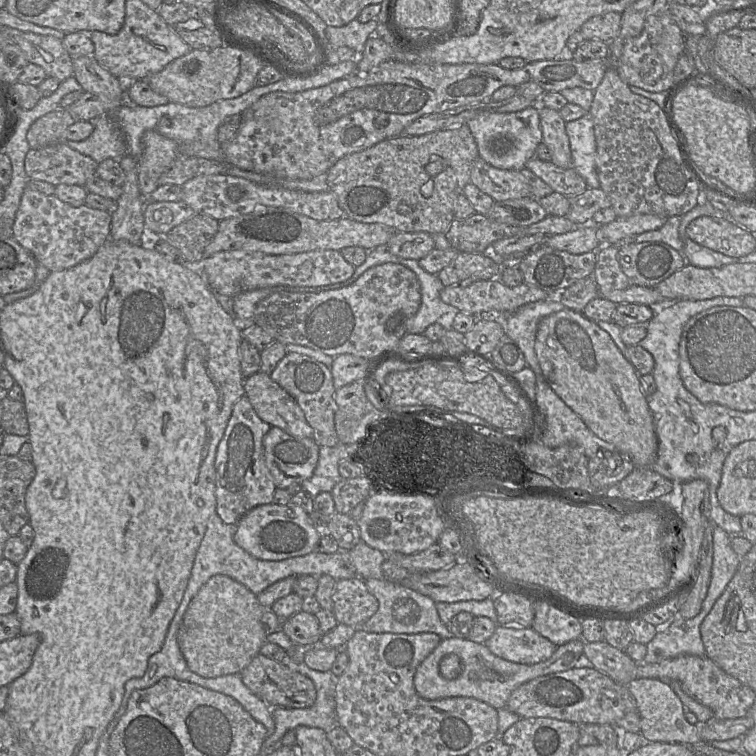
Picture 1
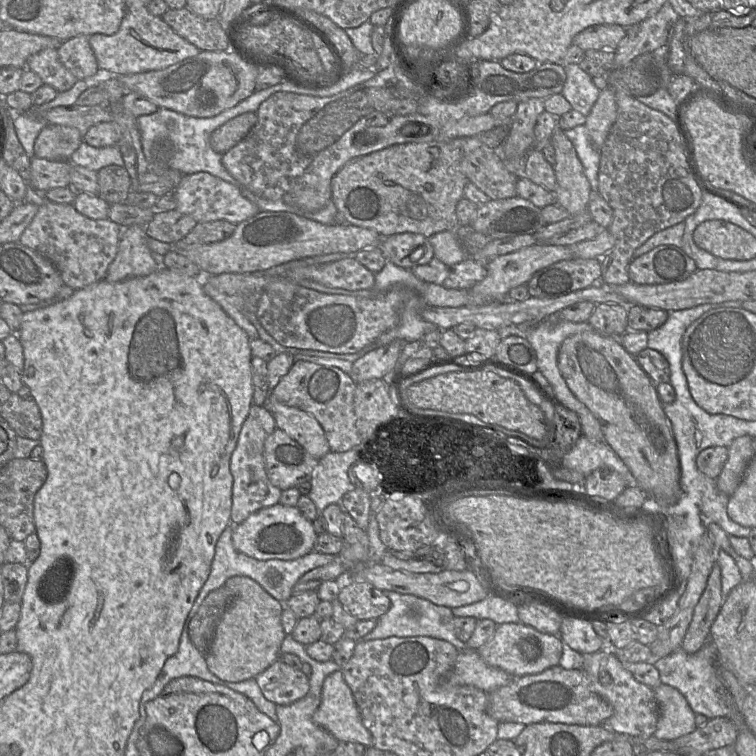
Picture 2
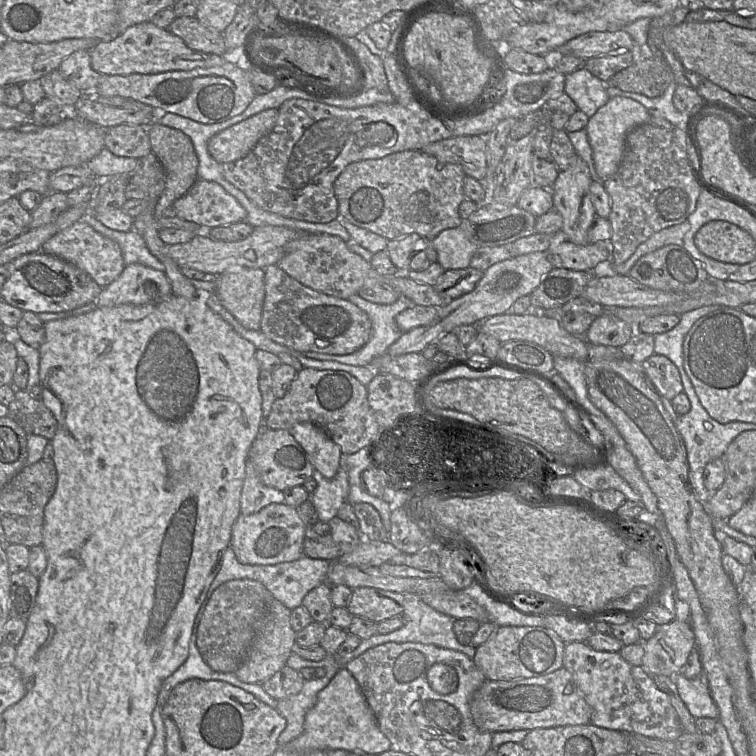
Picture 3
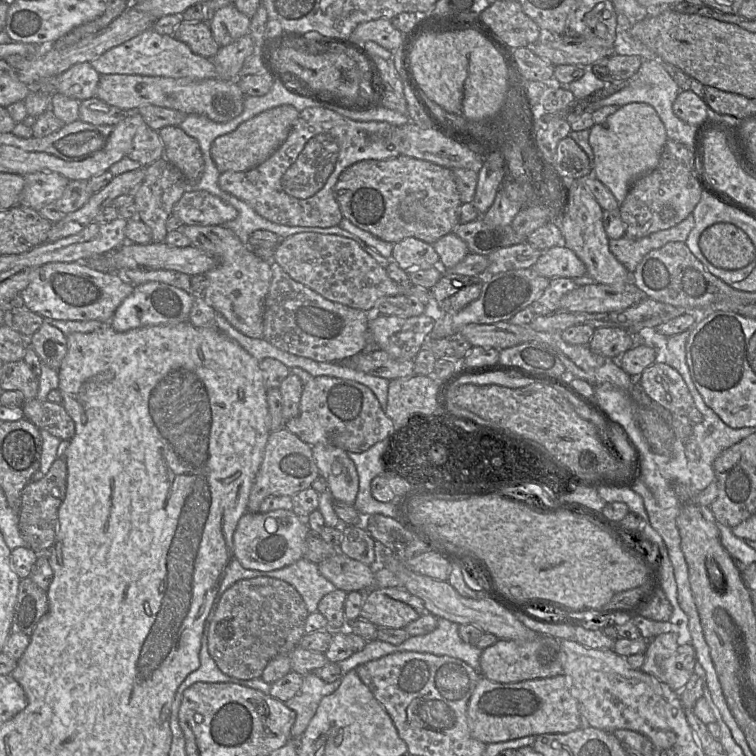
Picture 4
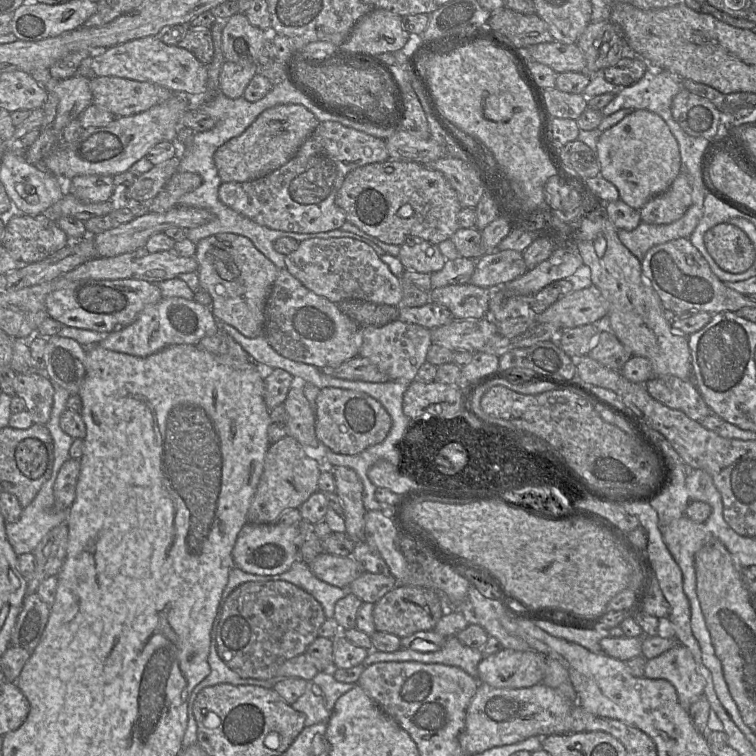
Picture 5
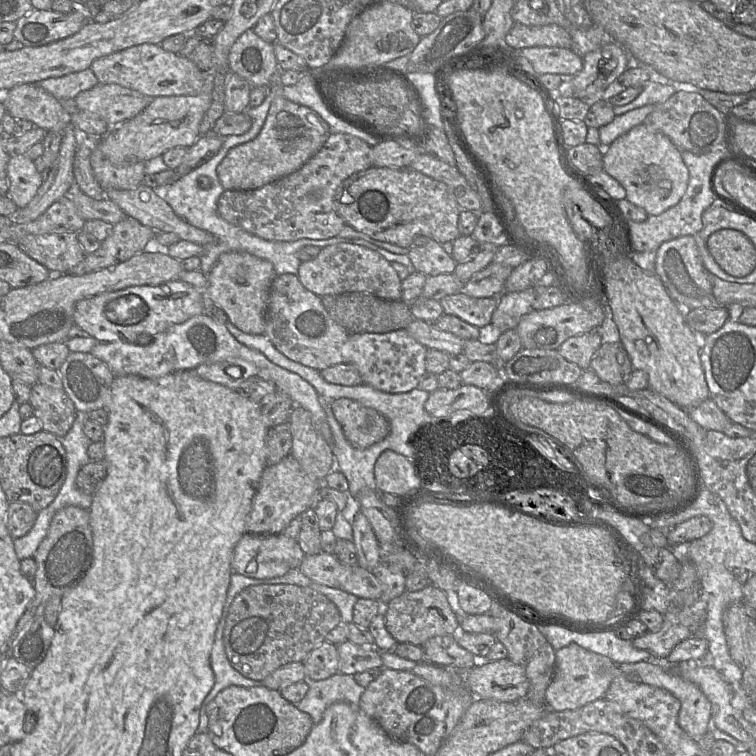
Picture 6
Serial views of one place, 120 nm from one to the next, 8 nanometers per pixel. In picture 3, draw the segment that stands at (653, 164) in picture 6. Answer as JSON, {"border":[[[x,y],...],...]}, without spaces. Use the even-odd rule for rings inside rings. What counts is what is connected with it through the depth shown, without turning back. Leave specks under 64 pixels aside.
{"border":[[[620,96],[610,97],[605,105],[589,117],[586,132],[599,181],[603,183],[617,172],[624,156],[628,132],[637,126],[648,123],[650,119],[651,115],[646,107],[630,98]]]}

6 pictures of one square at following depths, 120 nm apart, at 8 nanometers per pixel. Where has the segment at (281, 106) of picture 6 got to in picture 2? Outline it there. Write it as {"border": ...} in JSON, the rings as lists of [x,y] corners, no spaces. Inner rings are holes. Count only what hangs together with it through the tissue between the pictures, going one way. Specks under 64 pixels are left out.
{"border":[[[247,112],[230,119],[210,135],[211,148],[223,155],[239,143],[256,122],[256,112]]]}

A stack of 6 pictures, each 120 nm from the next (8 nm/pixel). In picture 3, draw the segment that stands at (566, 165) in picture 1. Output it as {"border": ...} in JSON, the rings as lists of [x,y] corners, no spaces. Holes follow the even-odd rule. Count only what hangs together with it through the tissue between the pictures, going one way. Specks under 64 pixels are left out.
{"border":[[[578,156],[567,170],[559,171],[553,184],[553,208],[562,216],[565,238],[577,245],[587,245],[588,231],[596,217],[591,201],[587,164]]]}

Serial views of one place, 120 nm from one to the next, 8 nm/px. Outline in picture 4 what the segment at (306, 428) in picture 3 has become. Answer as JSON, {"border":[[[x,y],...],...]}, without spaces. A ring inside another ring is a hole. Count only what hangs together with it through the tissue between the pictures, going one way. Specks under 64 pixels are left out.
{"border":[[[329,444],[312,446],[312,453],[334,499],[354,505],[359,490],[356,466],[341,448]]]}

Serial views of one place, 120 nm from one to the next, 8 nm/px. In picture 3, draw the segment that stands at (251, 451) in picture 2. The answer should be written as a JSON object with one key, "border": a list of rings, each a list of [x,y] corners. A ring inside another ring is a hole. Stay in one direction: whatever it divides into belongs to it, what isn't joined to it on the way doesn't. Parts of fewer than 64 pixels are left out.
{"border":[[[249,456],[246,461],[245,471],[245,480],[240,499],[240,513],[242,515],[259,512],[273,503],[284,503],[285,495],[283,491],[263,484]]]}

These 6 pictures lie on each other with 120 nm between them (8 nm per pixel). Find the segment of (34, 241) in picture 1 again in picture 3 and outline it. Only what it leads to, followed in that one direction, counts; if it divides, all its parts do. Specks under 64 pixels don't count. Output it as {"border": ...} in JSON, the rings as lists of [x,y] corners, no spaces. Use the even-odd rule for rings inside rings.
{"border":[[[79,220],[52,236],[43,244],[39,252],[56,256],[75,265],[91,276],[102,288],[117,279],[125,267],[119,245],[94,230],[84,220]]]}

